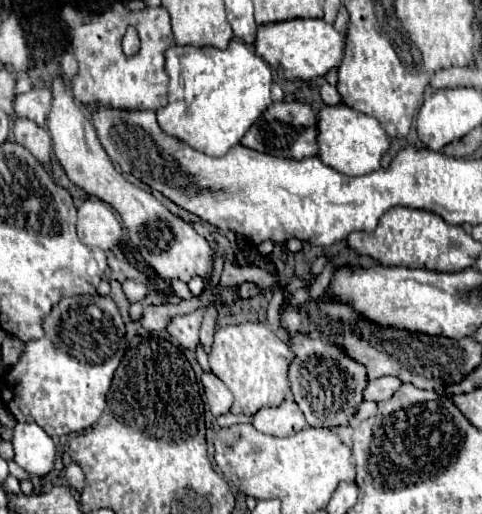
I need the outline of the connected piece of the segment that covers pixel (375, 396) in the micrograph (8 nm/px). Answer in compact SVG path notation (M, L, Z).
M379 377L371 379L367 387L363 389L363 399L365 401L385 401L389 399L397 389L401 387L401 381L397 377Z

